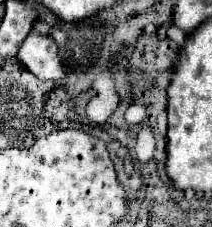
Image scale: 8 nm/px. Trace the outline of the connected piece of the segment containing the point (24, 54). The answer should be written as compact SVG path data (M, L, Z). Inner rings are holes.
M29 34L17 50L17 60L39 80L63 78L63 66L57 56L57 44L49 36Z

